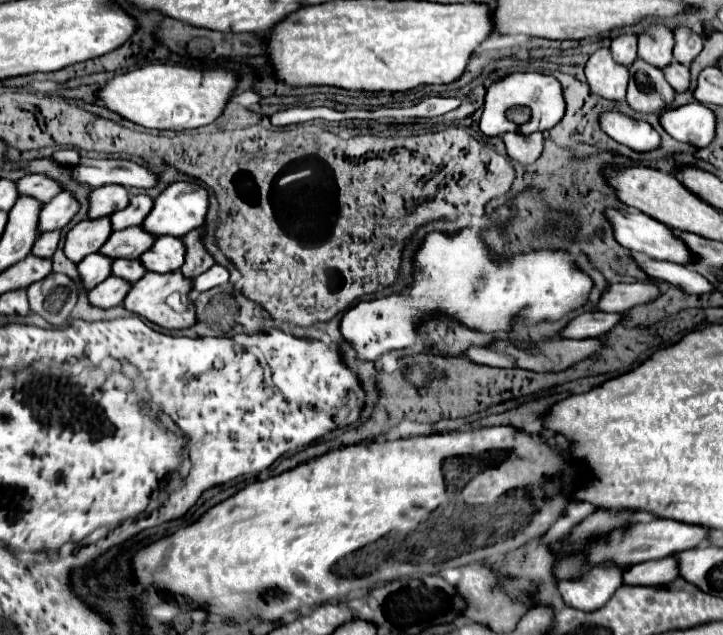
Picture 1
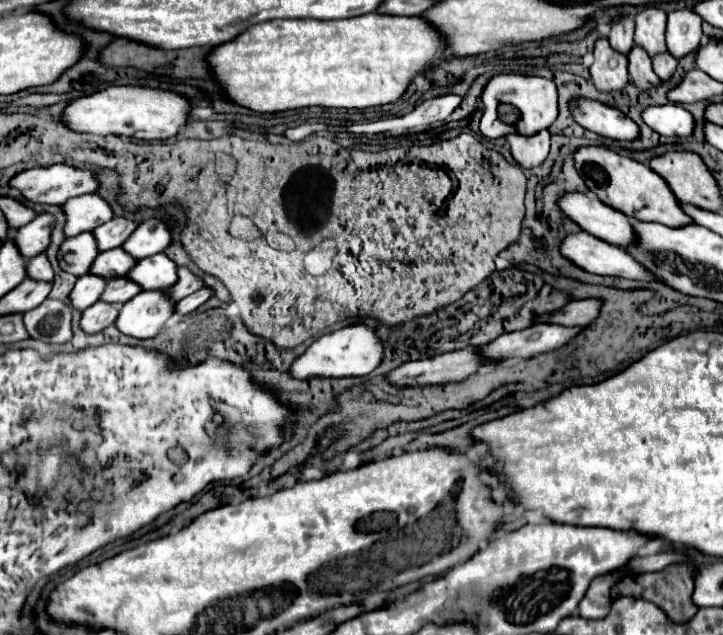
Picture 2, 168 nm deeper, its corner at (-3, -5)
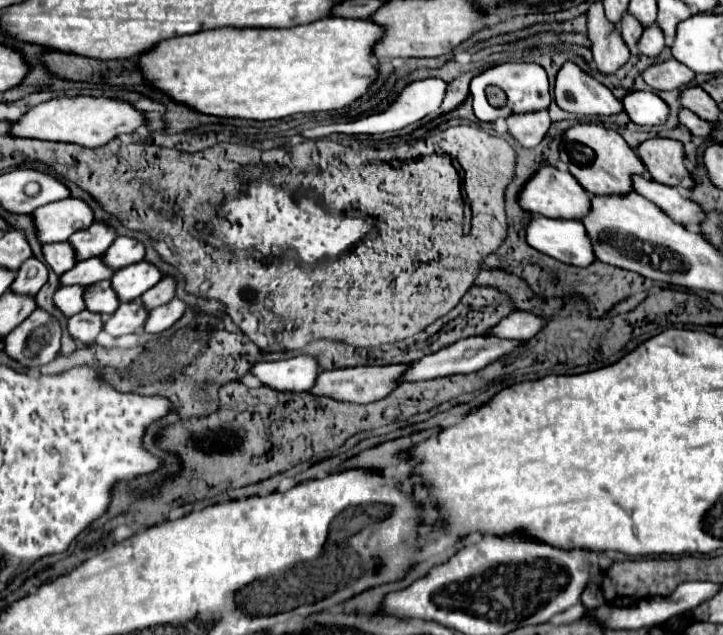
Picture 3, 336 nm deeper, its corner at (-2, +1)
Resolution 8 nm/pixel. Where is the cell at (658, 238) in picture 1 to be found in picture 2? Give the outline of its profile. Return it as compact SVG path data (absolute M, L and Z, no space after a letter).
M574 193L574 195L568 195L566 199L562 199L562 211L566 211L566 215L570 215L570 219L576 219L576 223L590 235L606 241L606 243L612 243L616 247L630 247L634 241L636 241L636 231L630 223L630 219L608 207L606 203L602 203L598 197L590 197L588 193Z

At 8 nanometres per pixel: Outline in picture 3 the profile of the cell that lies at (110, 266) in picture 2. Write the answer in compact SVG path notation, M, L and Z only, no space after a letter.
M89 259L89 261L81 261L77 263L73 269L69 269L67 273L63 273L59 277L59 283L65 285L81 285L81 287L89 287L97 281L103 279L111 279L113 273L109 273L109 269L105 269L105 265L101 265L101 259Z

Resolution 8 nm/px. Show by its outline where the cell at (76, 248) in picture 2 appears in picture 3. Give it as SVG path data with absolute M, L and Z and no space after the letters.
M49 243L49 245L43 245L43 255L45 255L47 267L53 273L57 273L57 275L69 271L77 263L69 243Z

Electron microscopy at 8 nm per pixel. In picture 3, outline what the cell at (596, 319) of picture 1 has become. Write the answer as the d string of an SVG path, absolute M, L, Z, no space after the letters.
M467 337L465 341L457 341L445 349L439 349L437 353L425 355L417 361L413 361L407 371L399 377L401 383L405 381L425 381L425 379L435 379L435 377L445 377L445 375L455 375L455 373L473 373L483 369L485 365L493 363L497 357L509 353L509 349L515 349L521 345L519 341L497 341L497 337Z

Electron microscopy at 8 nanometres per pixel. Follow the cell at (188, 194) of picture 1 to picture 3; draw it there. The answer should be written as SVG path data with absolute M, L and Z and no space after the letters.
M117 237L111 247L103 253L101 261L113 269L113 271L119 271L127 265L133 265L137 261L141 261L145 257L145 247L135 241L133 237Z

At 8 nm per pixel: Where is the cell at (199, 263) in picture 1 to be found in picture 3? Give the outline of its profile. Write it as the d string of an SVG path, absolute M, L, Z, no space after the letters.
M165 277L155 287L145 291L139 299L141 299L141 305L147 311L153 311L155 307L161 307L161 305L169 303L173 299L173 295L175 295L175 281L171 277Z

